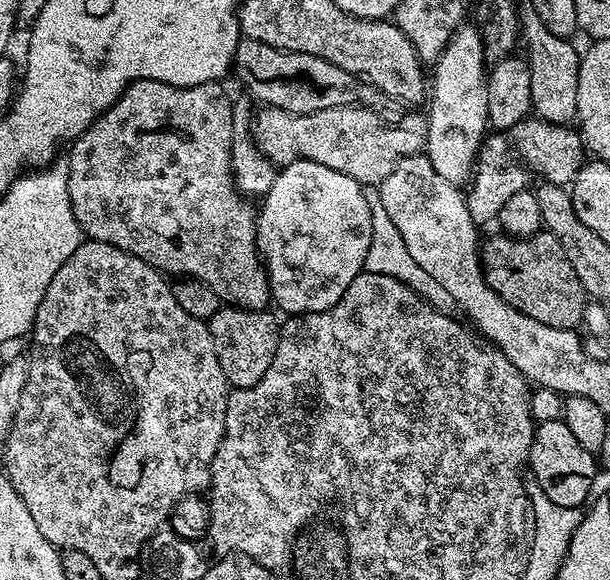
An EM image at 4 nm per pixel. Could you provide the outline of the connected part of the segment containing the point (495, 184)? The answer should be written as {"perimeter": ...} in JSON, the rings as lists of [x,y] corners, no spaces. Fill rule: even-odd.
{"perimeter":[[[526,116],[515,126],[509,127],[507,134],[491,133],[478,150],[478,159],[474,161],[472,177],[468,182],[470,191],[467,189],[464,194],[474,223],[493,223],[500,208],[504,208],[504,203],[516,196],[516,192],[527,189],[526,166],[532,173],[539,174],[539,179],[554,186],[573,183],[578,170],[584,165],[584,141],[577,129],[570,129],[574,128],[561,122],[546,122],[537,116]]]}

